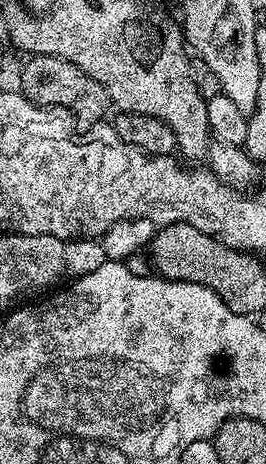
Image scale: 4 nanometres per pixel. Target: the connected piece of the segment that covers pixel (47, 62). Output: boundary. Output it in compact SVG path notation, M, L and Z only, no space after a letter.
M35 54L25 59L22 66L22 86L20 93L37 106L52 106L65 110L67 114L78 118L82 124L101 122L107 117L106 110L111 109L110 98L104 88L92 76L88 76L76 64L63 58L53 58L50 54Z

